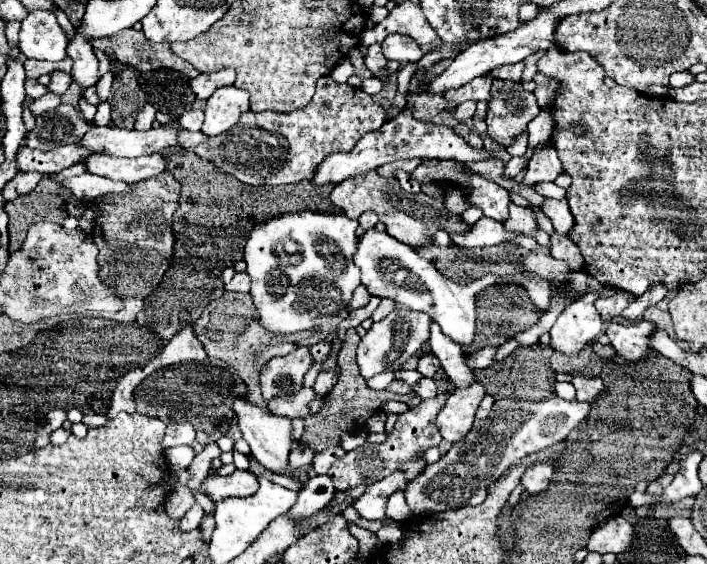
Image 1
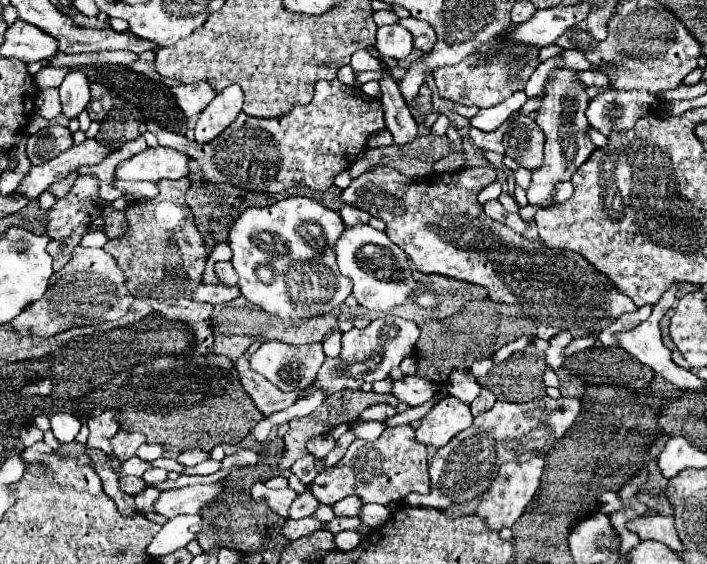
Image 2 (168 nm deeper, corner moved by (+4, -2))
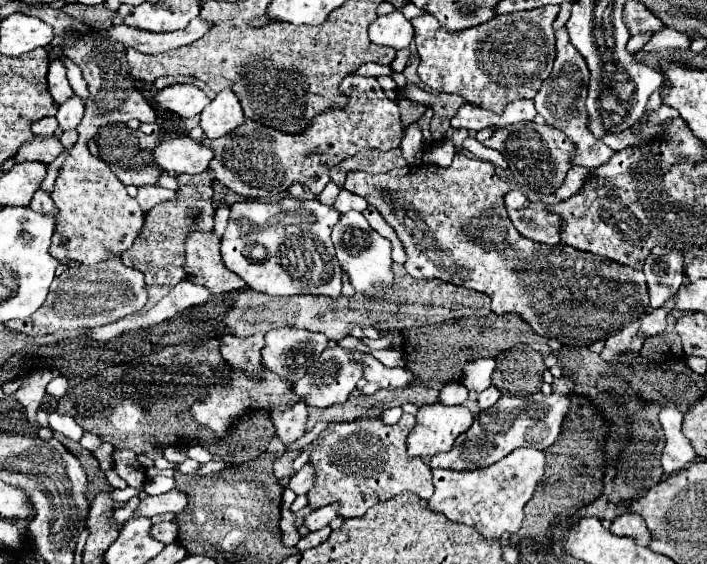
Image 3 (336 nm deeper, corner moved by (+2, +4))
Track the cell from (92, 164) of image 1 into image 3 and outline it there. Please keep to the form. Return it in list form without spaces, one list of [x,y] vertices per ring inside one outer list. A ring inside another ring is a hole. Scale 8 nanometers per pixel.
[[[191,137],[163,141],[153,151],[153,163],[167,173],[201,173],[213,159],[213,151]]]

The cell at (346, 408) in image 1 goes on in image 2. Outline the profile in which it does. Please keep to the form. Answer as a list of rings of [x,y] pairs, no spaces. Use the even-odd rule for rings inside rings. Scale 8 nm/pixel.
[[[357,389],[357,391],[341,391],[341,393],[335,393],[333,397],[327,397],[311,415],[307,415],[307,417],[301,417],[301,419],[293,419],[289,425],[289,431],[285,433],[285,437],[283,437],[283,441],[285,441],[285,453],[283,453],[283,457],[281,457],[281,461],[279,461],[279,471],[287,471],[287,469],[291,469],[291,465],[297,461],[297,459],[301,459],[303,455],[307,455],[307,451],[305,451],[305,441],[309,439],[309,437],[313,437],[313,435],[325,435],[329,429],[333,429],[333,427],[337,427],[337,425],[341,425],[341,423],[351,423],[351,421],[355,421],[355,417],[365,409],[365,407],[369,407],[369,405],[377,405],[377,403],[389,403],[389,405],[393,405],[395,409],[397,409],[397,413],[403,413],[405,409],[407,409],[407,405],[405,403],[401,403],[401,401],[397,401],[393,395],[377,395],[377,393],[363,393],[361,389]]]

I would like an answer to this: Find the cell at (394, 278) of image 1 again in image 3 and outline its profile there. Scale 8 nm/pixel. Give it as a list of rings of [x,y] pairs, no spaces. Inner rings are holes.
[[[349,211],[347,215],[341,215],[339,223],[335,225],[331,233],[331,239],[337,251],[341,269],[349,275],[349,281],[357,293],[375,295],[377,291],[385,291],[393,287],[393,269],[391,269],[393,267],[393,259],[391,259],[393,245],[389,239],[381,237],[375,229],[371,229],[363,213]]]

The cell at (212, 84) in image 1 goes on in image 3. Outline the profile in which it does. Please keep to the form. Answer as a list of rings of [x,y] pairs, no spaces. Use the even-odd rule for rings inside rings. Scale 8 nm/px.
[[[171,85],[157,93],[155,103],[159,111],[171,111],[181,117],[195,117],[199,115],[211,99],[195,85]]]

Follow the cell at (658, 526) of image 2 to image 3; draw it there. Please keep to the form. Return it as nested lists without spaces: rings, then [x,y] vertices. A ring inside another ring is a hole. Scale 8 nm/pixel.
[[[623,513],[621,517],[617,517],[611,525],[611,531],[615,535],[633,537],[639,545],[651,543],[651,531],[647,531],[647,523],[643,523],[643,517],[635,513]]]

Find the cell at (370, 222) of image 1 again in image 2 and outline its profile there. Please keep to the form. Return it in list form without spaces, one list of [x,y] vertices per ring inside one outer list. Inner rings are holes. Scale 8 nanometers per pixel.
[[[343,205],[343,207],[341,207],[337,213],[341,215],[341,219],[343,219],[343,223],[345,223],[345,225],[369,223],[369,219],[371,219],[371,215],[369,215],[367,211],[361,211],[361,209],[353,207],[353,205]]]

